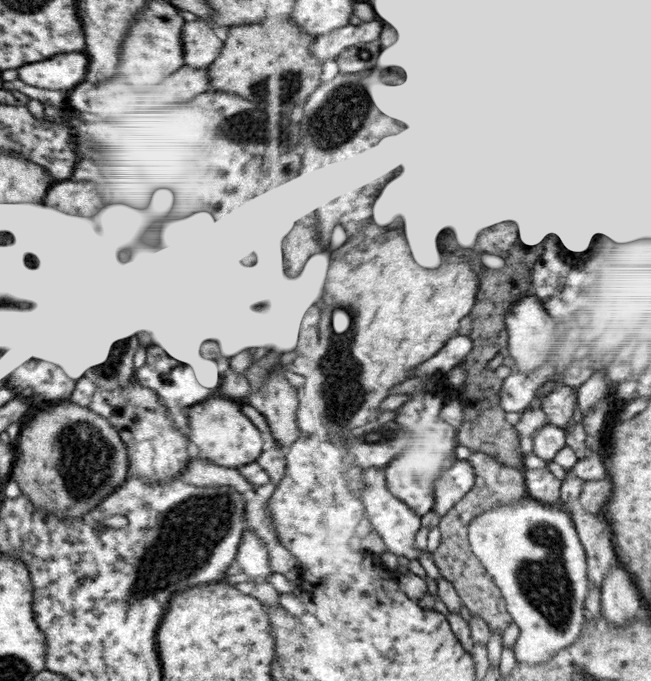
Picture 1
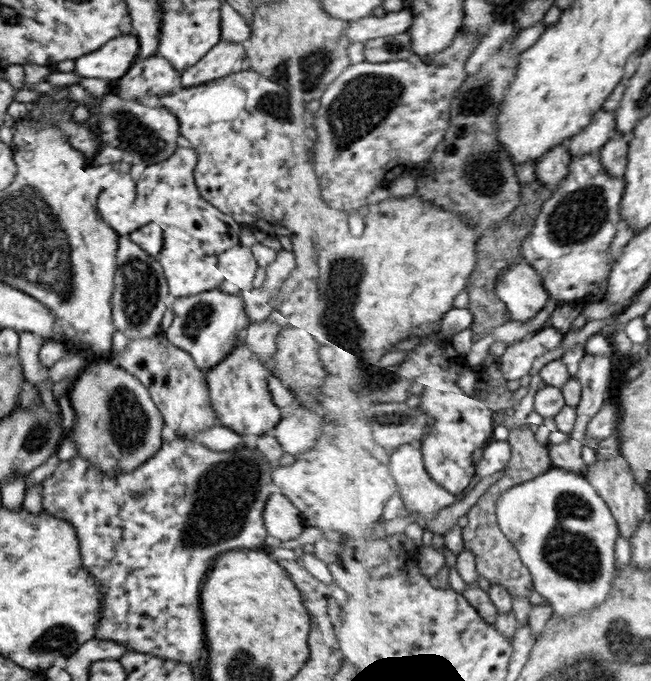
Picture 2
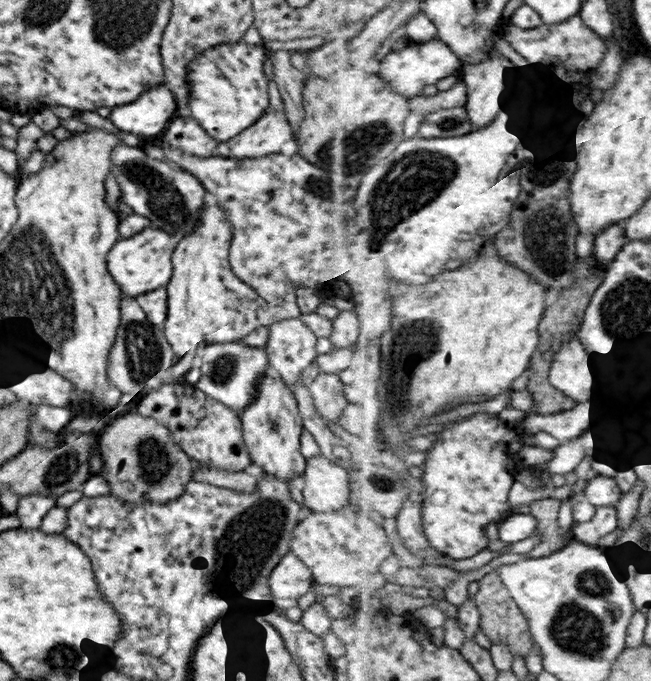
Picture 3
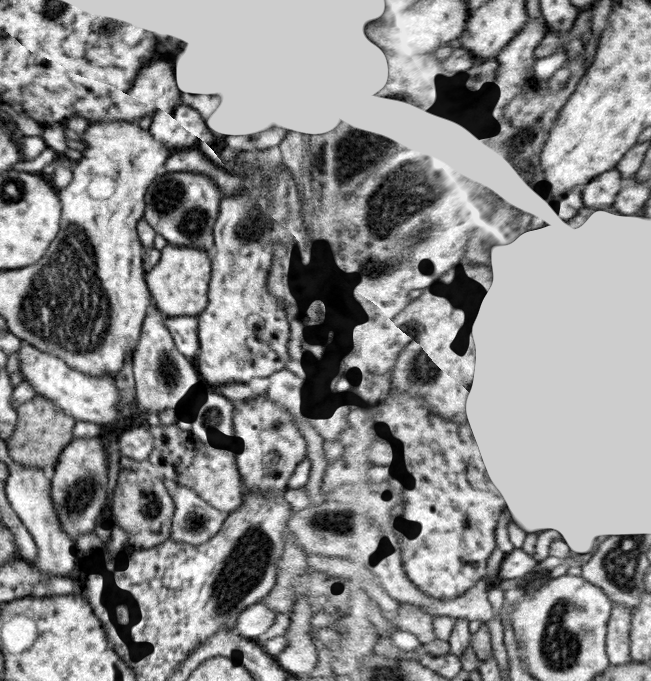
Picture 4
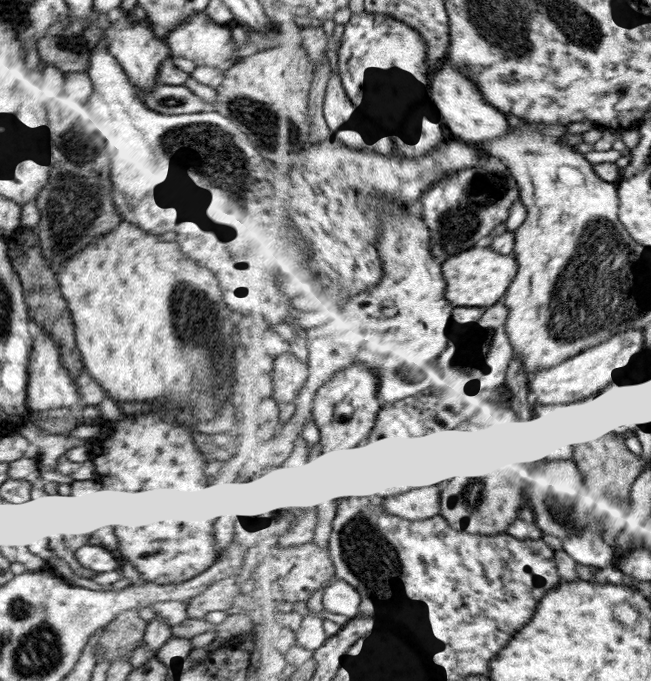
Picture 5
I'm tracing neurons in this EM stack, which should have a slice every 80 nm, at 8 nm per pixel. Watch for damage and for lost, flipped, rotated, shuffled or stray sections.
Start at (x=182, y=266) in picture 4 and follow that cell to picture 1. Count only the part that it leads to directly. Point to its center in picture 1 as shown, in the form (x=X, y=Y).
(x=74, y=208)

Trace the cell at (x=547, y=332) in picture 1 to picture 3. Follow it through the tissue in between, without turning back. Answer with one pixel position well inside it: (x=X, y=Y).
(x=575, y=373)

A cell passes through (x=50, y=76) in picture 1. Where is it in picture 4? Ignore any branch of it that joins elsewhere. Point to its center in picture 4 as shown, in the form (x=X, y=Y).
(x=153, y=97)

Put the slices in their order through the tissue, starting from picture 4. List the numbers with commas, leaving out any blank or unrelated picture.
4, 5, 3, 2, 1

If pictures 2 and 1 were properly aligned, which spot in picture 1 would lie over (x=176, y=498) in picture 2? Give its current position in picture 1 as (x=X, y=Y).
(x=143, y=532)

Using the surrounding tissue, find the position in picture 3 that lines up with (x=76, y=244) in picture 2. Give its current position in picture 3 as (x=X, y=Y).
(x=79, y=310)

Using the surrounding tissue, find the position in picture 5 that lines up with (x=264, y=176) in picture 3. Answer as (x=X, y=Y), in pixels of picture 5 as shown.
(x=351, y=173)

